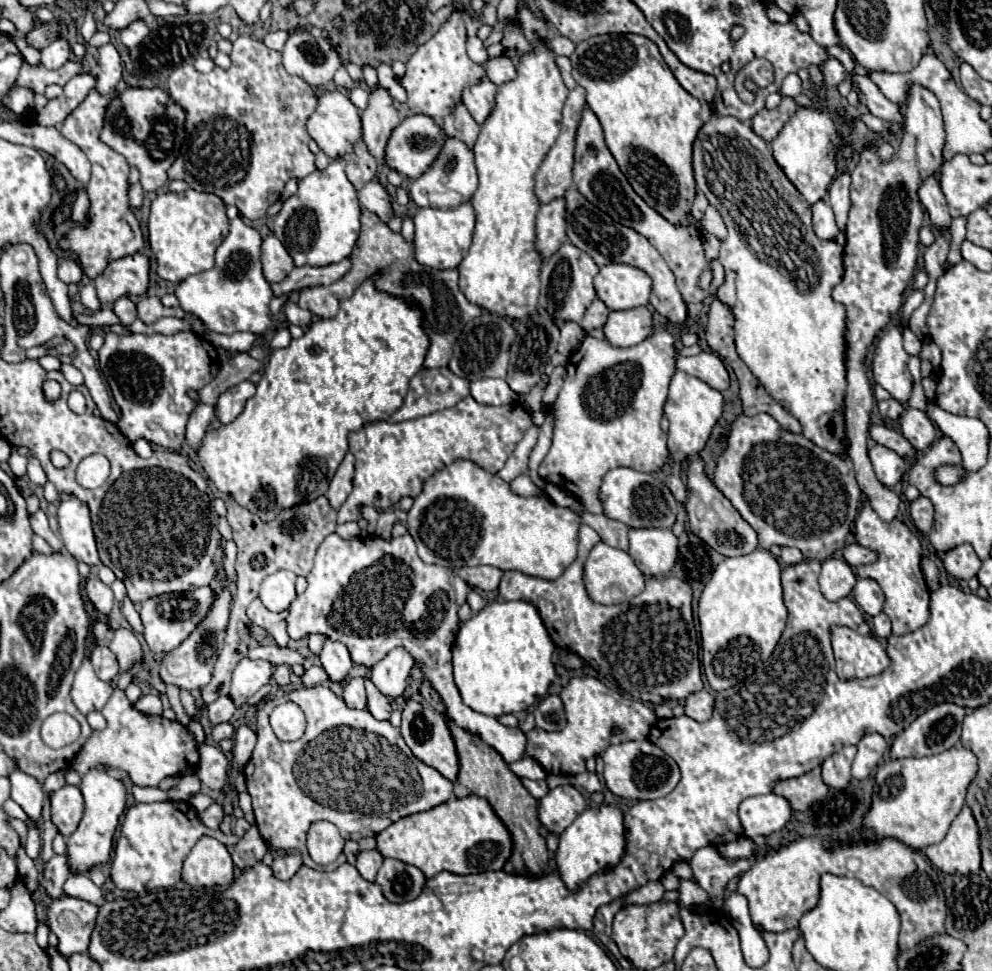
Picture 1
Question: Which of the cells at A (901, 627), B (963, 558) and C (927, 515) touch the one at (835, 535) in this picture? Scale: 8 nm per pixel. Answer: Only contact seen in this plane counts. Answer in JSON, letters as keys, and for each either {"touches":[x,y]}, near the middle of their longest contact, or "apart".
{"A":{"touches":[854,522]},"B":"apart","C":"apart"}

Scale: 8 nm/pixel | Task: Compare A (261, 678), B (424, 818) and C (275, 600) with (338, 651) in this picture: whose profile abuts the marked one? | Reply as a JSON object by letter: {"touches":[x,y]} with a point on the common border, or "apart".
{"A":"apart","B":"apart","C":"apart"}

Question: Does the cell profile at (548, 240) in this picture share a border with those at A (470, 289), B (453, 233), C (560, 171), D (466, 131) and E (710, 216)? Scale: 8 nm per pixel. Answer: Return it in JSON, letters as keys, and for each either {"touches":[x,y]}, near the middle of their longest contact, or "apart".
{"A":{"touches":[534,235]},"B":"apart","C":{"touches":[551,201]},"D":"apart","E":"apart"}

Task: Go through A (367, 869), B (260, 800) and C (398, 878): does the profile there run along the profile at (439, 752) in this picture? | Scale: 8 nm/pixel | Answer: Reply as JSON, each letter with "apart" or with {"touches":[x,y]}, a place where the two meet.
{"A":"apart","B":{"touches":[421,760]},"C":"apart"}

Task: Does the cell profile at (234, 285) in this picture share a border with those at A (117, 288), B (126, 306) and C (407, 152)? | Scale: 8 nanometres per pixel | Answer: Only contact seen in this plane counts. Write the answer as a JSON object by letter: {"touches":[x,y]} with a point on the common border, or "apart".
{"A":"apart","B":"apart","C":"apart"}

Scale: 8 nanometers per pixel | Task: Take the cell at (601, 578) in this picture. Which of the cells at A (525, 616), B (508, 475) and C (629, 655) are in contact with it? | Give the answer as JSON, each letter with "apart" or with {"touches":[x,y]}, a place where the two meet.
{"A":"apart","B":"apart","C":{"touches":[587,591]}}

